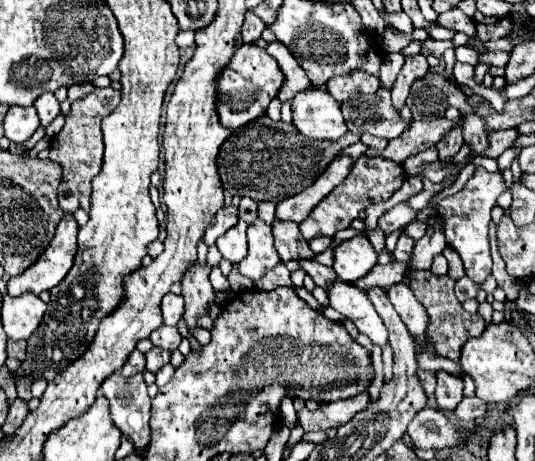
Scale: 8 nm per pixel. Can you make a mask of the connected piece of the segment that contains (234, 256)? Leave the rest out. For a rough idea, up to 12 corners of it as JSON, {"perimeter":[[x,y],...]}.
{"perimeter":[[246,222],[218,238],[218,250],[230,262],[246,256]]}

